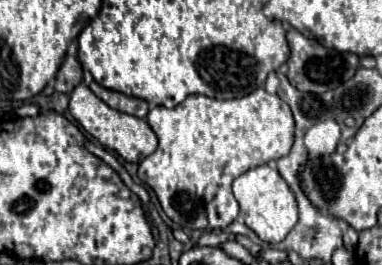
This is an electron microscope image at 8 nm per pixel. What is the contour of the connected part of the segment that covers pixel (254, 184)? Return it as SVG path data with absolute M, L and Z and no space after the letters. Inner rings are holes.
M260 165L244 175L240 175L234 181L234 197L240 203L240 215L244 223L266 243L276 245L280 243L290 229L298 221L298 205L294 199L294 193L286 185L286 181L280 177L278 169L274 165Z

